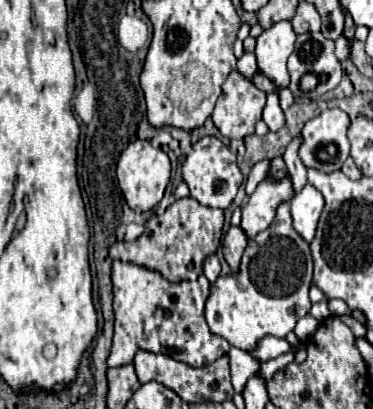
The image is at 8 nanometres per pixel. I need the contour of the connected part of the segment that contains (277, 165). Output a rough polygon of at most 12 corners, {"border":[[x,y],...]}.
{"border":[[282,157],[270,159],[266,177],[282,181],[286,177],[286,163]]}

